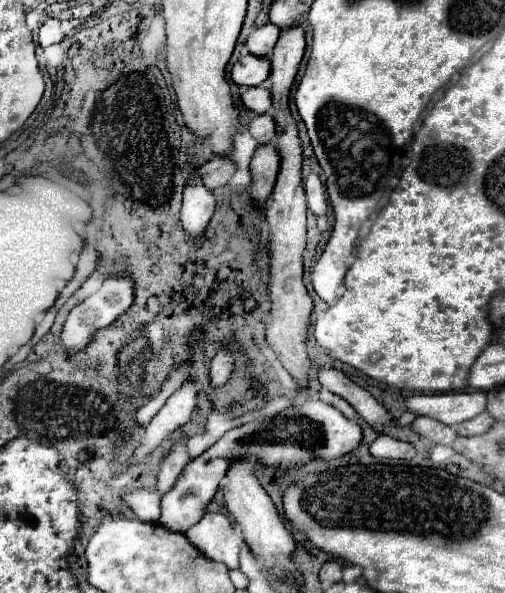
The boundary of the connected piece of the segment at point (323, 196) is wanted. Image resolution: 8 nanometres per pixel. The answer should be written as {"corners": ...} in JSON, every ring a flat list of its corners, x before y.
{"corners":[[315,173,307,175,305,191,307,191,307,205,313,211,313,215,325,217,327,215,327,193,325,193,323,181]]}

